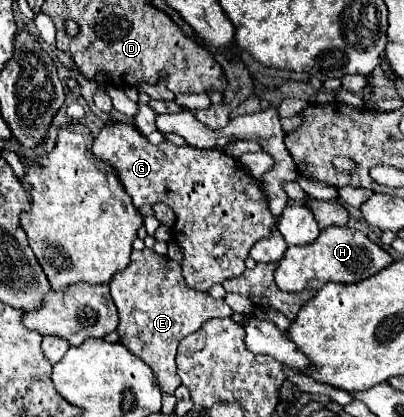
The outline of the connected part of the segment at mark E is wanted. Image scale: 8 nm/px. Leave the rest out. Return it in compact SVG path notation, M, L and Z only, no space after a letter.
M148 248L142 252L134 250L130 264L118 272L108 286L118 308L116 332L120 334L120 344L140 356L154 370L164 394L174 394L174 390L182 384L174 362L180 340L196 332L210 318L226 318L234 314L224 300L210 298L206 292L190 288L178 262L158 256Z

